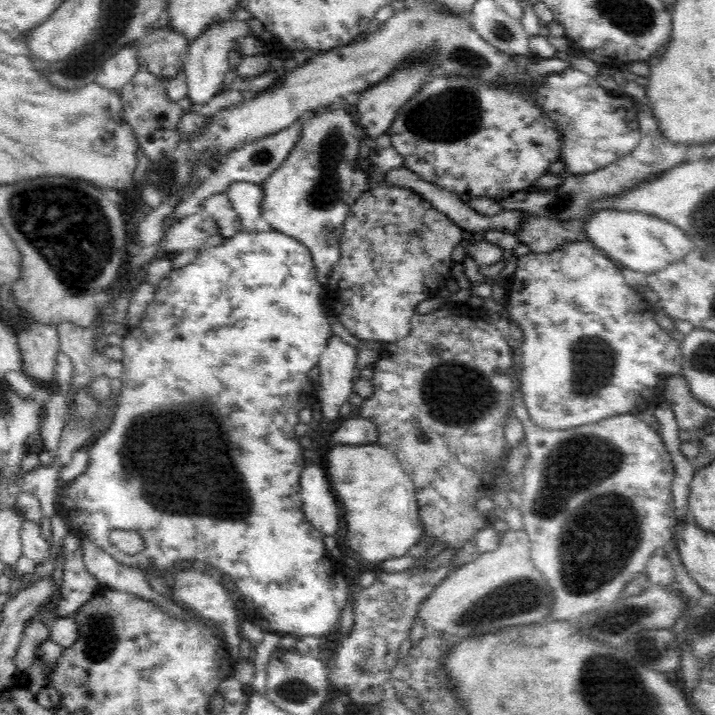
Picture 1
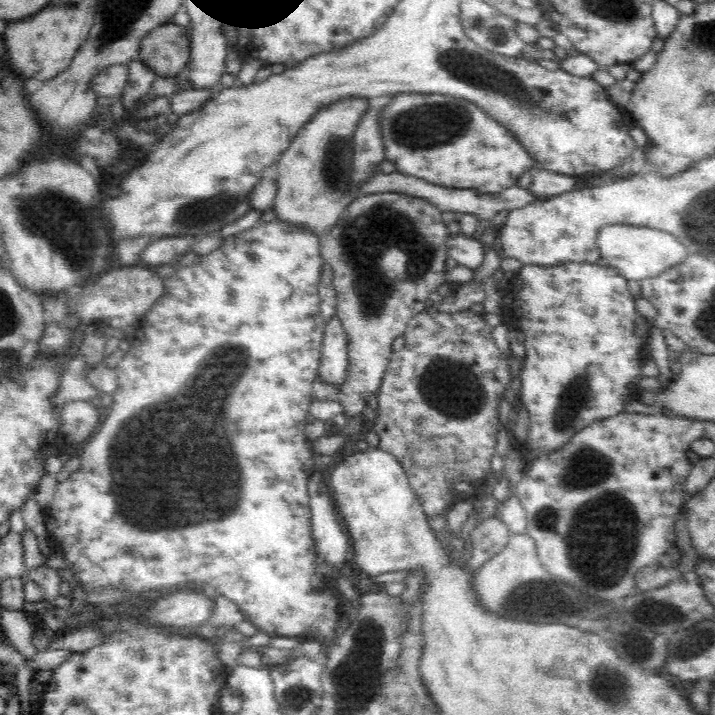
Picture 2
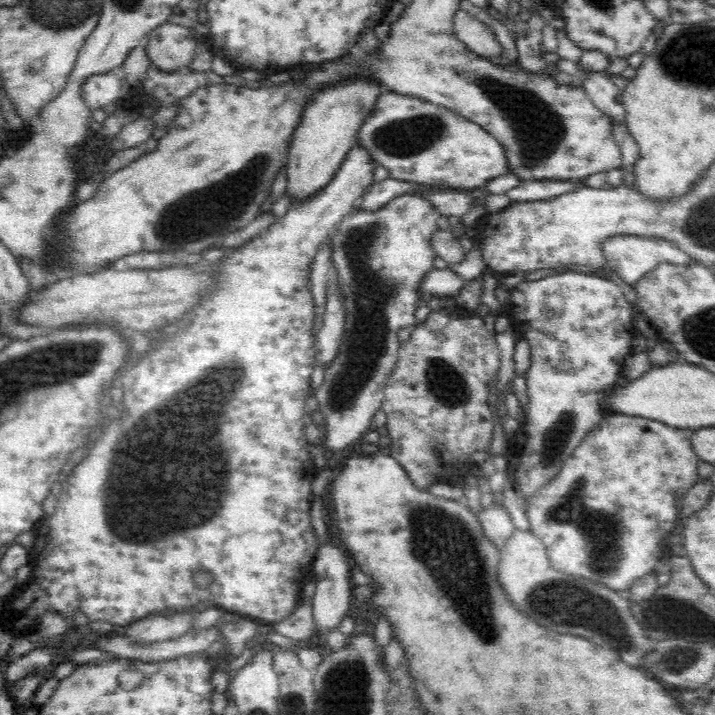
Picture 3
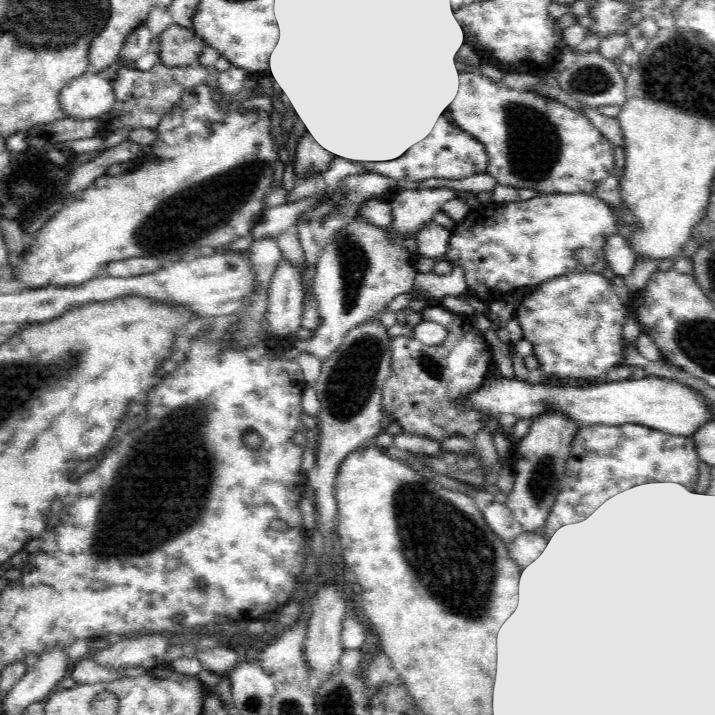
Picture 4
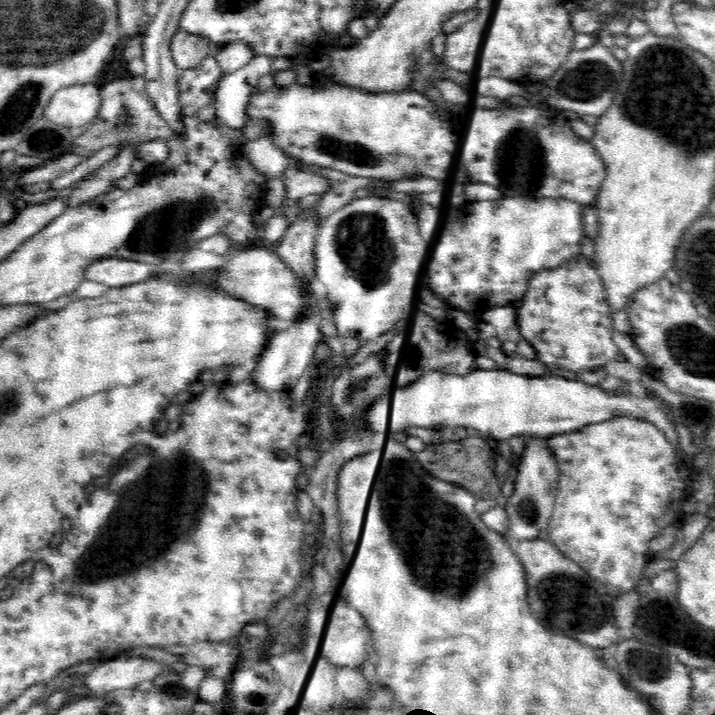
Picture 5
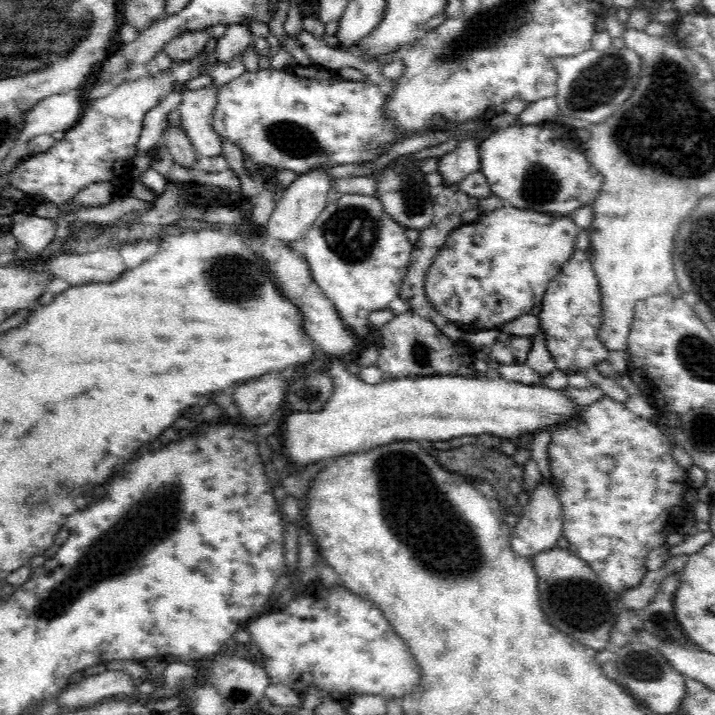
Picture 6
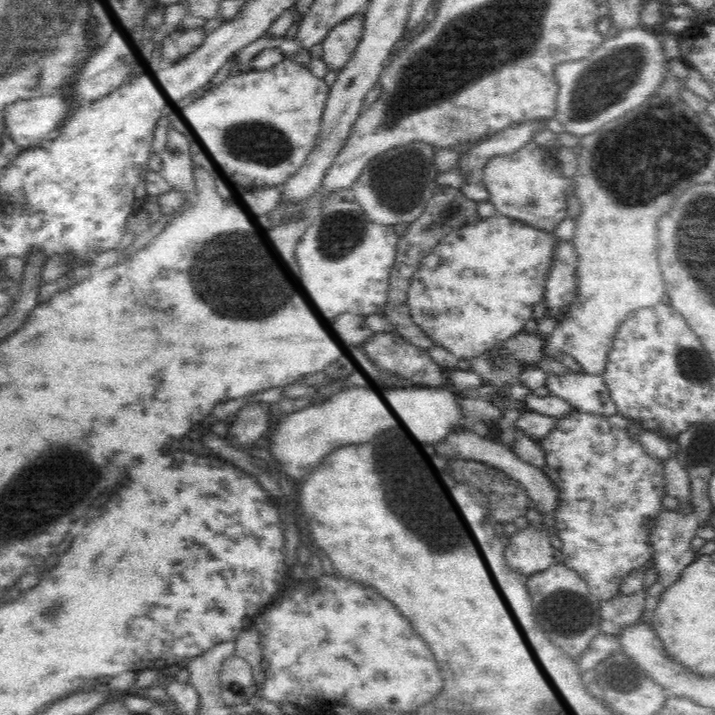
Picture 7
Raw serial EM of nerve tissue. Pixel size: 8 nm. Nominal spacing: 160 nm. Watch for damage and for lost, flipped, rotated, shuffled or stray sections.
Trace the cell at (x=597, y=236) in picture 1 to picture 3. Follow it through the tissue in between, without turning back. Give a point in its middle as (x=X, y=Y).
(x=631, y=257)

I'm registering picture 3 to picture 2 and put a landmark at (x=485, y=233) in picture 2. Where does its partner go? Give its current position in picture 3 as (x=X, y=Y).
(x=485, y=233)

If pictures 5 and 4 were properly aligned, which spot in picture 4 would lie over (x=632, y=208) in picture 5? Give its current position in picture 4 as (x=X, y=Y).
(x=639, y=210)

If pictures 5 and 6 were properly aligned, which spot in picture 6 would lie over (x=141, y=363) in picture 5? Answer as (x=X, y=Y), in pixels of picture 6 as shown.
(x=135, y=361)

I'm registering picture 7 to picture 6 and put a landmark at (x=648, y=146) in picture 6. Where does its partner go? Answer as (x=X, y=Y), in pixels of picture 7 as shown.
(x=645, y=148)

